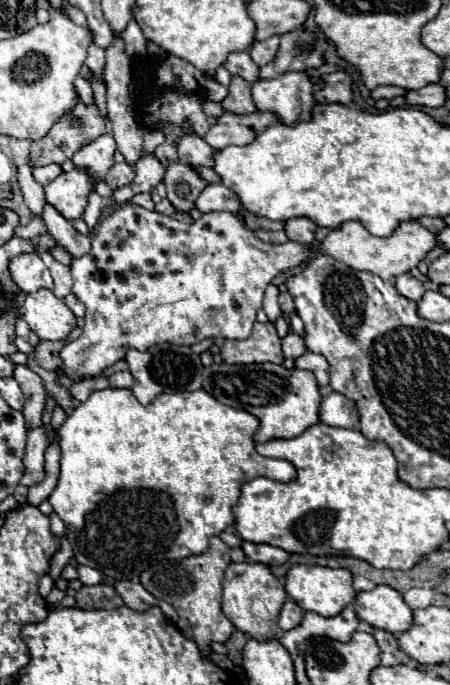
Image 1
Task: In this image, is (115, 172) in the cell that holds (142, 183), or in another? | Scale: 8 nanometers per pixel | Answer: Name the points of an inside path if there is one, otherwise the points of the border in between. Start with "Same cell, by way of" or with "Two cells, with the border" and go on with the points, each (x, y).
Two cells, with the border (113, 191), (116, 191), (117, 189), (122, 190), (123, 187), (132, 184), (134, 178), (136, 177), (135, 164)

